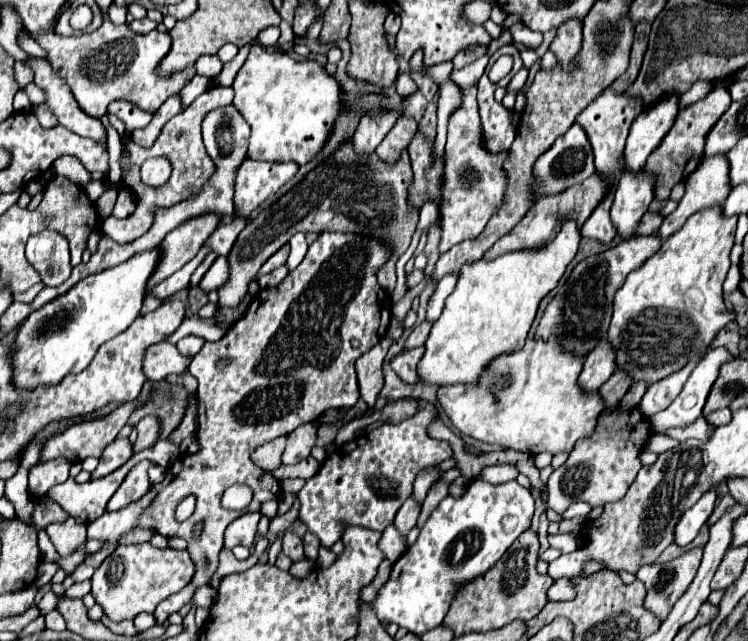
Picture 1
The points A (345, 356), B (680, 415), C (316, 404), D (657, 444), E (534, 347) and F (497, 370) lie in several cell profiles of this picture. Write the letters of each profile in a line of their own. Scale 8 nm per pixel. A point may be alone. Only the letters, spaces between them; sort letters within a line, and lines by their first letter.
A C
B
D
E F

